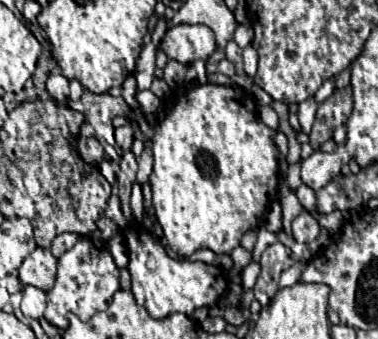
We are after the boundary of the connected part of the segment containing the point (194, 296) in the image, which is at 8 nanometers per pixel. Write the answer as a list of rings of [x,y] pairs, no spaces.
[[[131,224],[125,230],[125,244],[129,252],[129,272],[133,282],[133,296],[139,306],[145,306],[151,318],[165,318],[175,312],[193,316],[195,310],[207,306],[213,308],[227,292],[229,278],[219,266],[209,266],[205,262],[173,260],[167,256],[165,248],[153,240],[153,236],[141,226]]]

